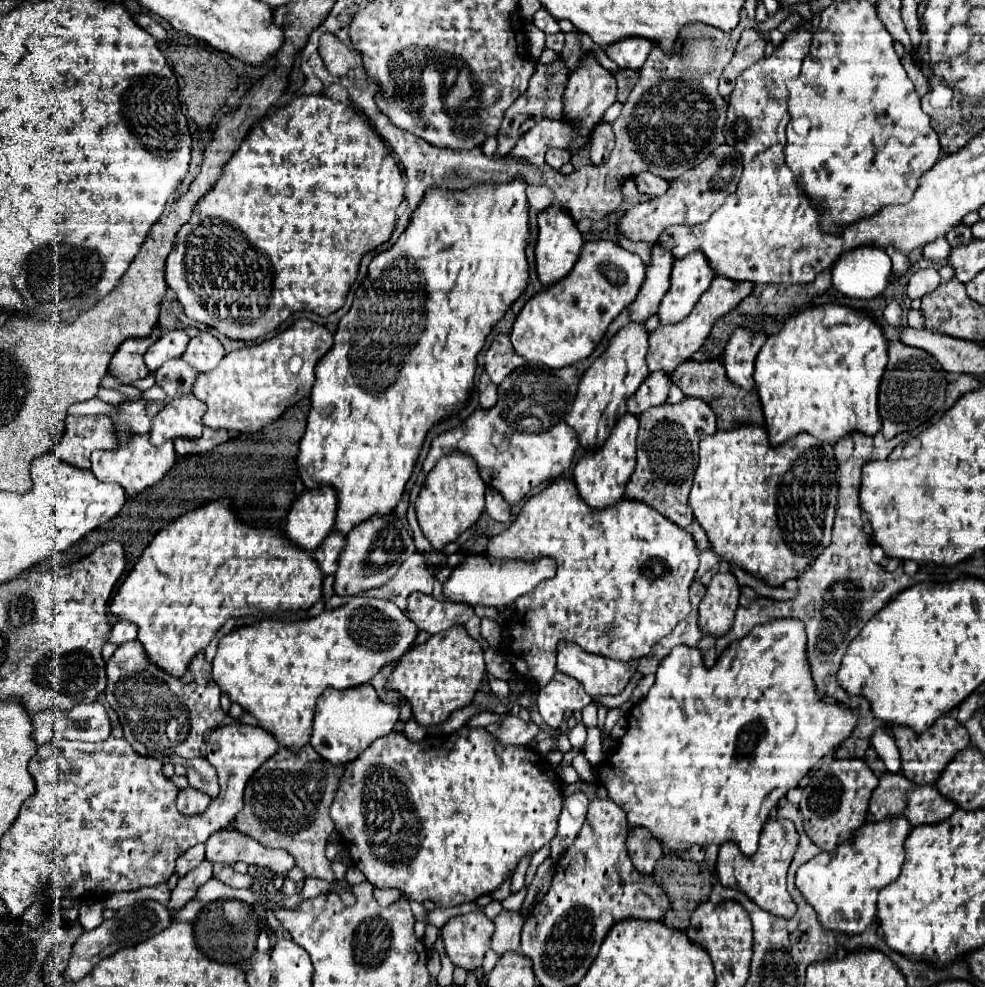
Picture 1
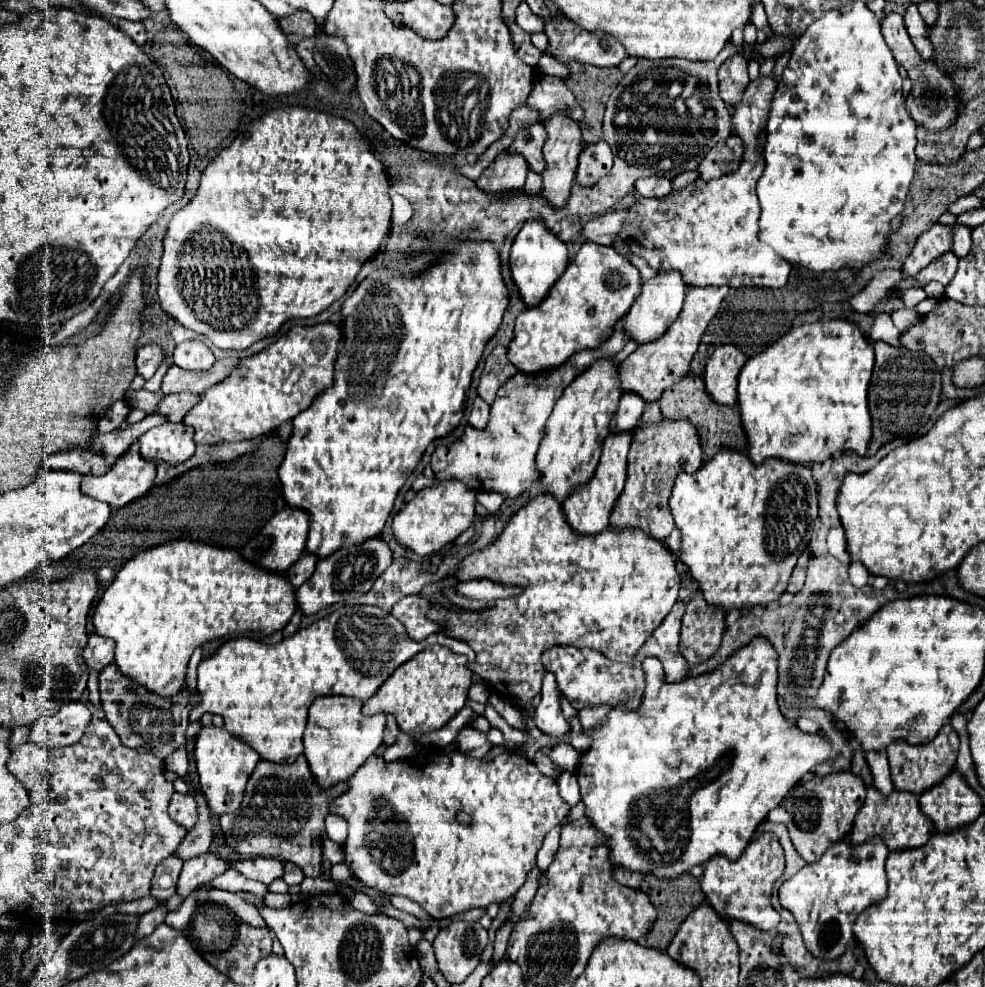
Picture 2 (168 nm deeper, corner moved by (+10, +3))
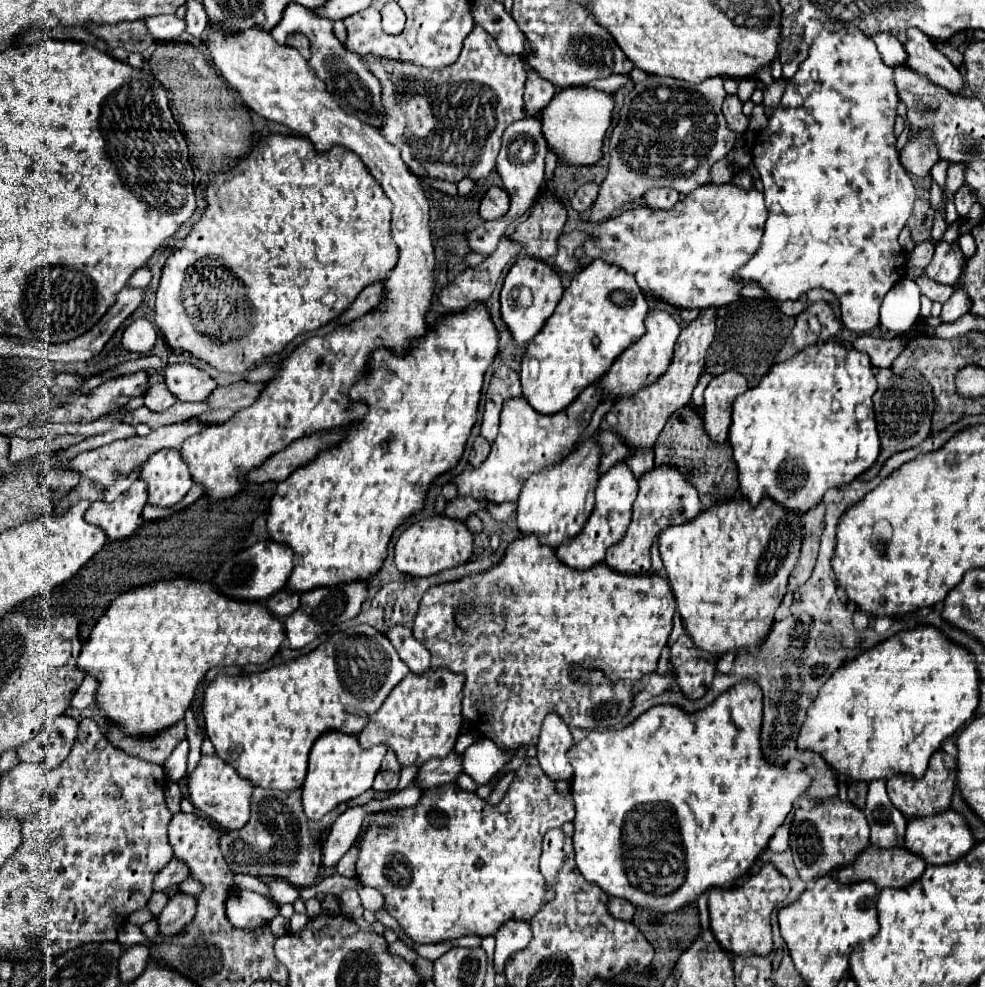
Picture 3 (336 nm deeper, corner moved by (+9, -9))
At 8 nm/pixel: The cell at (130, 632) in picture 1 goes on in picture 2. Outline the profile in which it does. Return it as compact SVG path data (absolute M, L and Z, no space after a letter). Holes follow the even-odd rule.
M89 634L87 646L83 648L81 656L89 668L101 670L113 662L113 652L115 652L115 642L111 642L111 638L99 638L97 634Z

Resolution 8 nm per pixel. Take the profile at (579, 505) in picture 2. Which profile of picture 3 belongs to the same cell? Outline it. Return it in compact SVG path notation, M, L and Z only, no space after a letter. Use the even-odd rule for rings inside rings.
M618 462L616 466L612 466L612 470L602 474L596 486L596 504L588 518L588 524L572 542L562 544L556 550L558 560L576 570L590 570L592 566L602 564L608 546L614 546L626 534L630 516L632 516L632 504L636 500L636 492L638 492L638 480L634 478L632 470L624 462Z

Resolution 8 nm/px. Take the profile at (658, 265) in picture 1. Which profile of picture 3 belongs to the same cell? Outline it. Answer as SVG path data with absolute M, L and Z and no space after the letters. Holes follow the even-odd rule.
M588 386L570 406L568 410L562 410L552 416L538 414L524 396L510 398L504 402L502 416L500 416L500 434L492 444L492 452L486 458L486 462L480 468L466 468L456 480L458 496L472 496L478 500L486 500L490 504L502 504L504 500L518 500L520 490L524 482L530 478L530 474L536 474L536 470L544 470L544 466L550 466L556 462L556 458L562 458L572 450L578 436L588 426L592 412L596 410L596 402L600 400L600 394L596 386Z

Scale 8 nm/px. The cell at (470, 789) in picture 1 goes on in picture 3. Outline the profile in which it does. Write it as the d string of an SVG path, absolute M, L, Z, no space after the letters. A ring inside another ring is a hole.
M520 766L514 774L516 778L512 780L504 800L498 806L488 806L484 800L480 800L474 792L464 792L458 790L456 784L446 784L434 790L426 790L420 798L420 802L414 808L404 808L404 810L396 810L396 822L390 828L372 828L368 830L368 834L362 838L360 842L360 856L356 862L356 878L360 884L364 886L372 886L378 892L382 892L384 896L384 908L386 912L400 924L400 928L418 944L438 944L444 940L454 940L454 938L462 938L468 934L474 936L494 936L498 932L498 928L508 922L508 920L532 920L532 916L546 904L550 902L550 898L554 896L554 892L550 888L546 888L544 876L538 870L538 860L540 860L540 850L542 850L542 838L546 834L546 830L550 828L560 828L564 822L574 820L574 806L572 800L566 798L564 794L560 794L556 790L556 784L540 770L540 766Z

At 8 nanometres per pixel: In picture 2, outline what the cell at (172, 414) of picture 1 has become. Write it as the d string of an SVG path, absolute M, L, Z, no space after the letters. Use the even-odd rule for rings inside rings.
M165 422L151 428L143 438L139 438L139 452L149 460L181 464L195 452L191 426L185 422Z

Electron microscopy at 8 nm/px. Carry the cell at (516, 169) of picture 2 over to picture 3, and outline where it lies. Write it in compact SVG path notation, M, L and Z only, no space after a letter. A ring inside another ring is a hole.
M490 188L480 202L480 218L482 220L496 220L508 212L510 198L502 188Z

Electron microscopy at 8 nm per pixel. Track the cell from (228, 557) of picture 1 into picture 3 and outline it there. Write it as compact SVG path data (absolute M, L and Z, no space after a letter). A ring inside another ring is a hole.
M174 578L120 594L92 628L76 666L98 680L94 702L106 724L118 726L132 738L150 738L184 720L196 688L210 668L266 664L278 652L284 638L284 624L270 616L262 602L238 602L224 598L208 582Z

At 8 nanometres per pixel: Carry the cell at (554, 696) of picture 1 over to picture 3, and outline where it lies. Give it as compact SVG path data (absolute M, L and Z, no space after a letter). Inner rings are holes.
M546 716L538 740L538 764L552 780L570 780L572 764L568 760L568 750L574 746L574 738L570 728L562 722L560 716Z

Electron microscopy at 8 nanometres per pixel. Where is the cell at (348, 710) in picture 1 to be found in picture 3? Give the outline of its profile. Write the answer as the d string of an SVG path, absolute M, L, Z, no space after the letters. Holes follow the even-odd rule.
M326 732L322 738L318 738L310 750L310 762L308 762L308 774L302 786L302 804L304 814L310 820L320 820L324 814L334 810L338 804L348 802L362 792L366 792L376 772L380 770L382 758L386 754L386 746L374 746L372 750L360 750L358 738L348 736L342 732Z

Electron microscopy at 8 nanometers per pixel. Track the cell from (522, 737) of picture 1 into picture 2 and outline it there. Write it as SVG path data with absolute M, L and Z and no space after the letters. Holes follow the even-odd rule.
M465 726L459 732L457 742L459 742L459 750L467 752L473 758L483 758L493 748L493 744L487 740L487 734L481 732L481 730L477 730L477 728L473 728L473 726Z

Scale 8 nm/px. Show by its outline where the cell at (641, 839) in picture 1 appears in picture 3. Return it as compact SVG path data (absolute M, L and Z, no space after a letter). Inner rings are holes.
M610 898L608 900L608 912L612 912L612 918L618 918L618 920L632 920L634 916L634 906L622 898Z

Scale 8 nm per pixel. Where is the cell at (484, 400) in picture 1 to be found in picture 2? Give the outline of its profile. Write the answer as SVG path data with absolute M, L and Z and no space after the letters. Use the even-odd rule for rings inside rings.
M477 396L473 402L471 416L469 416L469 424L475 428L485 428L487 422L489 422L489 406L487 406L487 402L483 402L483 398Z

